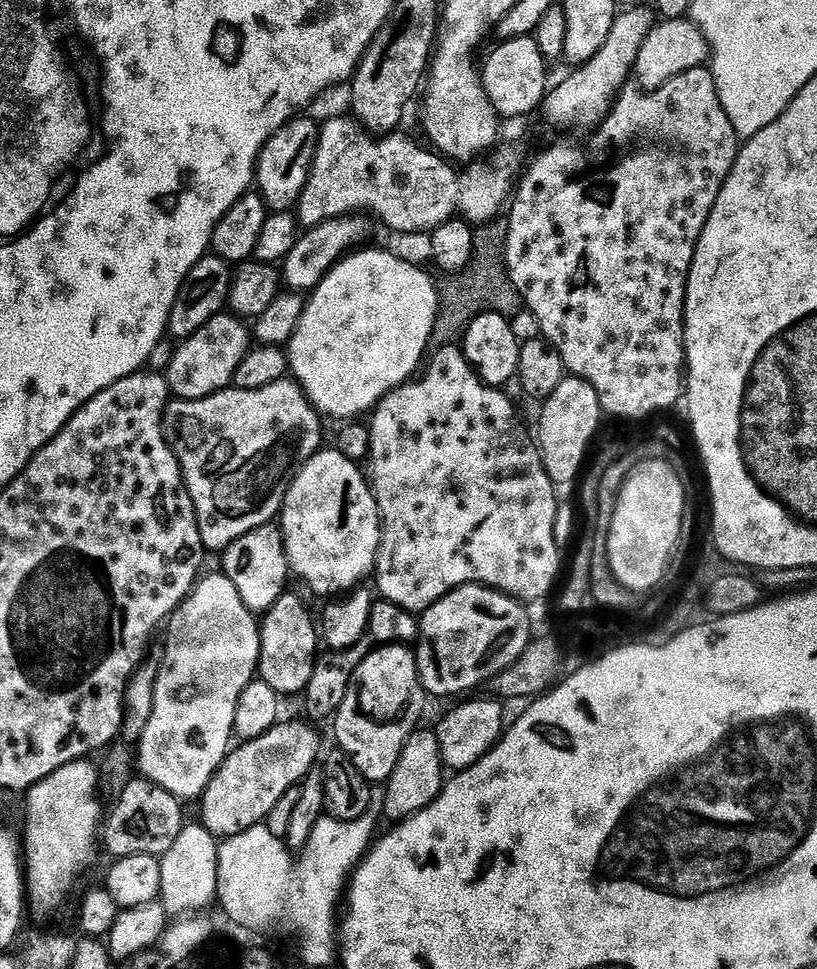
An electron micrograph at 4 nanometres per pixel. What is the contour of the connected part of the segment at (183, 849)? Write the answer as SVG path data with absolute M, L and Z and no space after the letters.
M187 823L174 845L161 857L162 886L161 903L164 911L171 917L179 917L189 912L203 911L211 901L214 902L217 890L217 862L219 841L201 823Z

